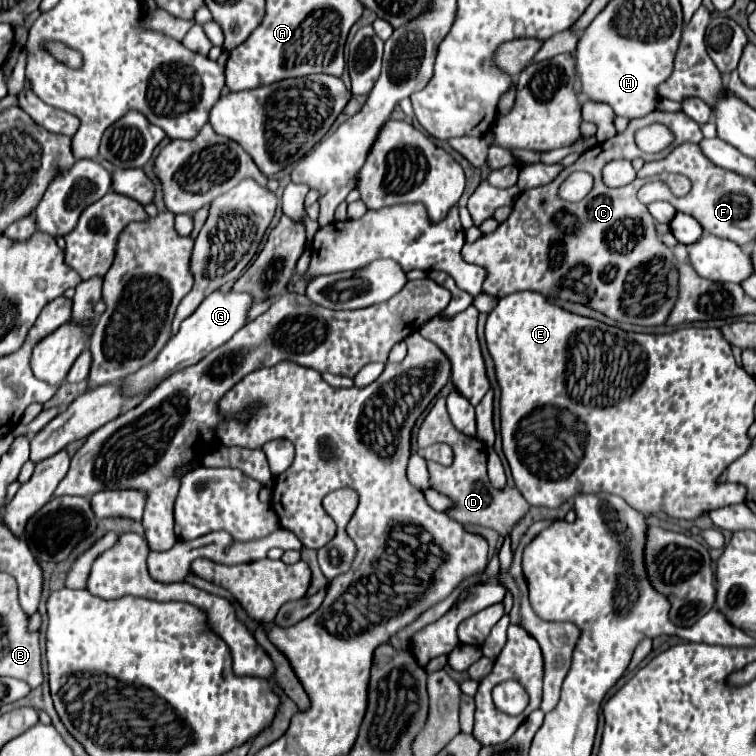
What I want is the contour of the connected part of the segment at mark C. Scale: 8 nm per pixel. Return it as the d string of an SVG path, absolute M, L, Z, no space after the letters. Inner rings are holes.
M653 110L649 116L631 120L623 134L617 134L611 140L605 140L603 144L597 144L597 146L589 148L587 152L583 152L577 158L575 164L565 168L565 176L557 176L553 182L549 182L545 186L531 188L531 190L523 192L515 200L511 216L505 222L501 222L493 234L483 234L479 240L467 242L461 250L461 256L463 256L465 262L481 264L487 270L487 278L483 282L481 292L489 294L489 296L495 296L495 298L503 298L503 296L513 294L513 292L535 290L535 292L541 292L549 298L561 298L561 300L587 304L593 310L603 312L605 316L609 316L613 320L619 320L619 322L639 324L639 326L665 324L667 318L669 318L667 314L673 310L673 304L677 302L677 280L679 280L679 276L677 276L677 266L673 262L675 260L673 252L661 242L661 238L655 230L655 220L653 220L653 216L649 216L647 206L637 200L637 190L649 180L633 180L629 186L609 188L609 186L605 186L605 182L601 178L601 168L611 160L619 160L619 158L633 160L637 156L653 158L653 156L641 152L635 146L635 140L633 140L635 130L639 130L641 126L653 124L653 122L661 122L669 130L673 130L675 140L679 140L679 144L701 142L701 130L699 130L699 124L695 120L689 120L683 112ZM573 170L587 170L595 178L593 190L579 204L569 204L569 202L563 202L561 198L557 198L559 184ZM577 264L583 264L585 272L583 274L569 274L569 270L573 270Z

